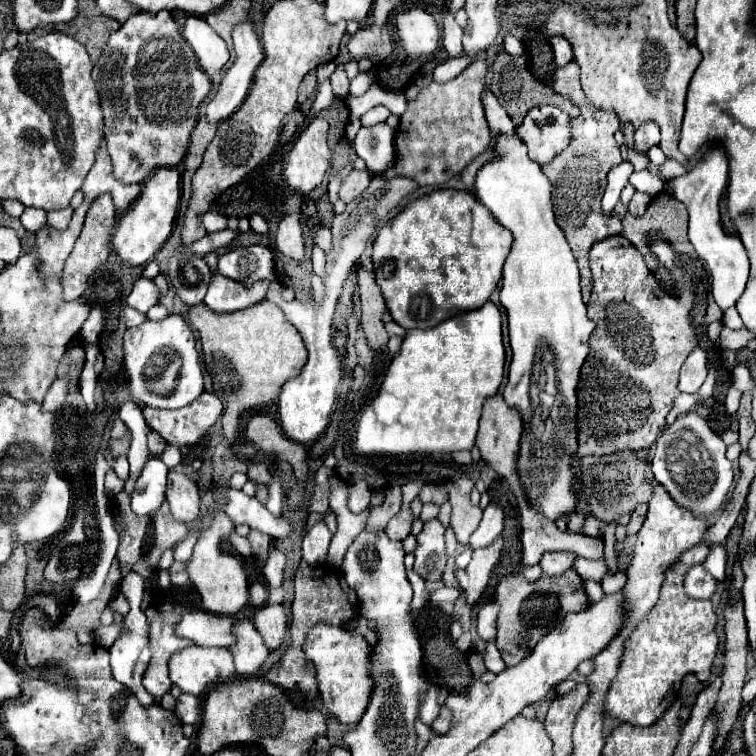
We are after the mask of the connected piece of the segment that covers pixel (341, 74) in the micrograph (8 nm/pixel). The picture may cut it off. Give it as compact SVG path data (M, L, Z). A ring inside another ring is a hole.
M339 65L339 67L335 69L335 73L331 75L331 87L333 87L335 97L339 97L339 99L345 99L345 97L347 97L349 79L347 79L347 75L345 75L345 71L343 71L341 65Z

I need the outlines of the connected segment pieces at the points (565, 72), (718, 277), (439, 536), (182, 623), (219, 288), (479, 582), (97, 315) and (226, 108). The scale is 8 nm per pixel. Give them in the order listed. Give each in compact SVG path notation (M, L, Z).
M575 61L555 71L553 91L567 97L581 109L581 115L571 119L571 143L567 151L561 151L549 165L543 165L543 173L549 177L553 185L555 219L559 227L563 229L567 243L573 251L573 257L579 265L583 301L587 303L589 293L591 293L591 271L589 271L589 263L583 263L583 257L589 253L593 243L603 241L611 235L619 235L621 231L621 219L617 215L607 217L601 211L601 197L607 187L607 173L611 167L623 161L621 151L613 139L615 131L619 129L619 119L615 113L593 113L591 107L587 107L585 95L579 83L579 65Z
M717 145L705 151L689 173L665 183L665 189L679 201L683 201L689 211L689 241L695 247L697 255L709 265L713 297L723 311L737 303L737 299L745 291L745 283L749 277L749 259L743 243L737 237L729 237L721 227L719 201L727 187L727 173L729 173L727 151L721 145Z
M431 519L424 523L422 531L416 535L417 545L415 553L415 573L419 573L423 579L439 581L443 575L443 569L447 565L447 553L445 553L445 541L443 541L445 527L439 519Z
M189 609L181 615L175 625L175 635L193 641L195 645L211 645L211 647L229 647L233 643L231 637L233 619L227 615L215 615L201 609Z
M213 273L209 287L207 287L207 295L205 295L205 305L217 313L231 313L231 311L247 309L263 301L271 285L273 281L267 281L267 279L253 283L253 285L245 285L221 273Z
M497 537L489 547L475 549L473 559L465 569L455 569L455 577L463 589L467 607L473 607L479 601L479 597L489 581L491 569L499 561L501 549L503 549L503 537Z
M93 307L93 315L89 315L87 323L79 331L79 335L83 337L83 345L97 345L97 337L101 333L101 327L103 327L103 309Z
M245 19L243 23L237 23L233 27L231 35L233 35L233 45L235 45L235 61L227 69L225 77L221 79L221 85L219 85L219 91L217 91L215 99L207 105L207 123L219 123L241 107L243 99L247 97L249 85L253 83L253 75L255 75L259 63L263 61L263 47L261 47L261 41L255 33L255 25L253 25L251 19Z

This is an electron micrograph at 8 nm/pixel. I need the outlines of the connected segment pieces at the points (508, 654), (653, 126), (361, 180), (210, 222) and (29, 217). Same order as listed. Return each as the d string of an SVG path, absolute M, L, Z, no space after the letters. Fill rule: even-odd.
M567 569L559 577L541 577L533 583L525 581L523 577L507 575L497 585L495 601L501 605L497 619L497 649L501 651L505 665L515 665L525 659L533 651L537 641L551 633L567 613L589 609L585 583L573 569Z
M649 121L649 123L643 123L637 131L635 131L635 149L641 151L641 153L647 153L649 147L657 145L659 143L659 127L657 123Z
M351 171L343 183L341 183L341 189L339 189L339 201L343 203L351 203L357 195L361 195L371 183L371 173L369 171Z
M207 211L203 215L199 215L199 221L203 223L203 227L211 233L211 231L221 231L227 227L227 217L225 215L219 215L219 213L213 213L213 211Z
M27 207L21 215L21 223L27 231L39 231L39 227L45 225L45 211L43 209L33 209L33 207Z

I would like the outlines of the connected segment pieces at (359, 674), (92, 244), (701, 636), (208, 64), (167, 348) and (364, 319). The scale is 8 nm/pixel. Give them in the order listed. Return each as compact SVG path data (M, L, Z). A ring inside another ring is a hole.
M319 621L309 629L307 639L303 643L303 653L305 653L307 661L311 661L315 665L319 693L321 693L321 699L323 699L329 715L335 717L339 723L355 725L367 707L367 699L369 699L369 691L371 691L371 679L369 679L371 647L369 647L369 643L363 637L359 637L359 635L355 637L353 633L349 633L341 627Z
M109 193L99 195L99 199L95 199L93 205L89 207L87 217L85 217L85 225L83 225L83 231L81 231L81 235L79 235L79 239L77 239L71 255L69 255L69 259L65 261L65 267L63 267L61 285L63 285L63 299L65 301L73 301L73 299L79 299L81 295L85 295L89 291L91 279L97 273L101 273L103 263L109 257L109 241L111 241L113 223L115 223L113 199L111 199Z
M693 547L685 551L675 567L667 569L665 583L661 587L659 601L655 609L647 615L641 627L627 641L623 661L617 677L605 699L605 711L617 717L621 723L631 725L651 725L663 711L675 701L681 687L681 679L687 673L701 675L701 681L707 681L711 675L711 665L717 653L717 615L711 607L711 601L691 599L683 591L683 575L693 563L705 561L709 547Z
M189 15L183 23L181 35L195 51L201 69L209 75L217 73L229 61L229 49L225 41L207 25L203 17Z
M167 315L163 321L145 321L139 327L127 329L123 351L129 393L139 407L181 409L203 393L203 373L195 349L195 335L181 315Z
M359 269L359 295L361 295L361 329L369 339L371 349L381 349L387 345L387 331L383 329L385 303L375 277L367 269Z

